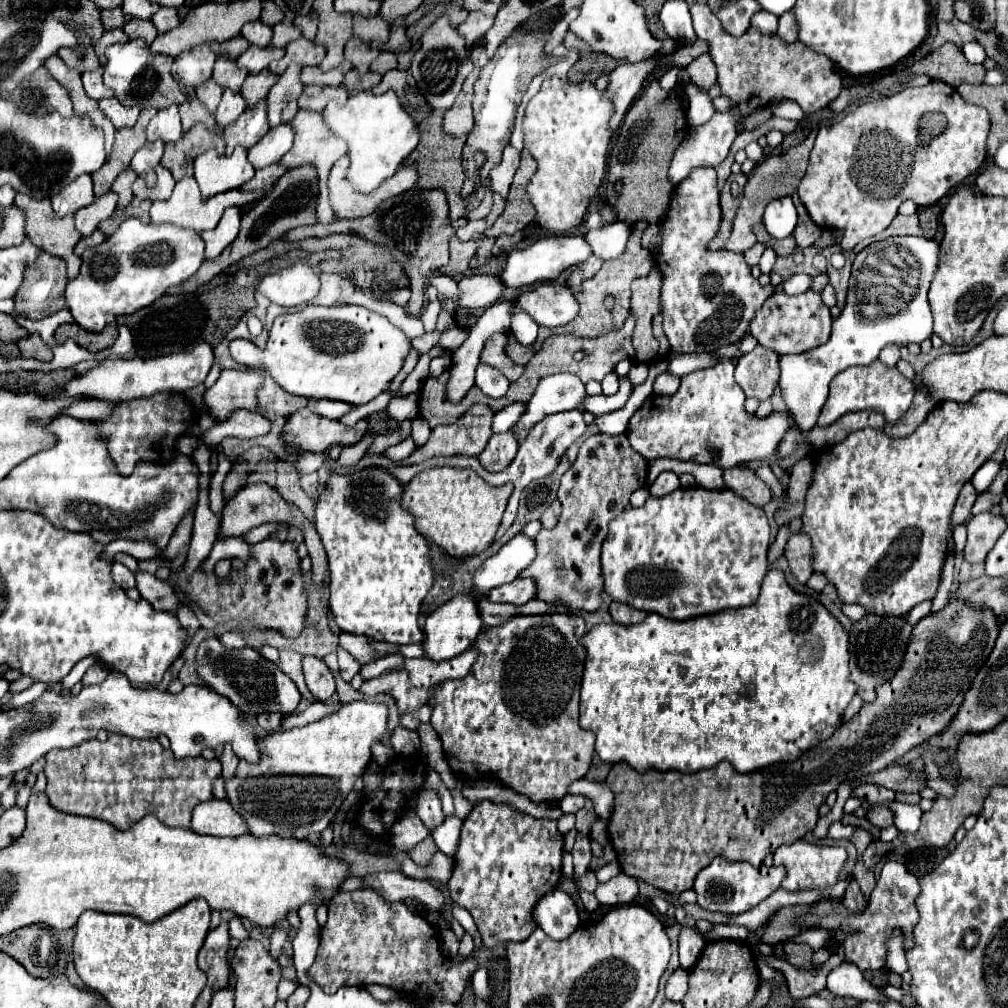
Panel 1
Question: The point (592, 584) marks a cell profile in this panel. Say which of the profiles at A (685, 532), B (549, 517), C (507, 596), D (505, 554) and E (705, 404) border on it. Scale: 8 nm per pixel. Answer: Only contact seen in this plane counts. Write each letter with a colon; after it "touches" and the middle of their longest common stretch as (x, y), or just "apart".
A: touches (601, 548)
B: touches (558, 517)
C: touches (535, 581)
D: touches (534, 557)
E: touches (634, 448)

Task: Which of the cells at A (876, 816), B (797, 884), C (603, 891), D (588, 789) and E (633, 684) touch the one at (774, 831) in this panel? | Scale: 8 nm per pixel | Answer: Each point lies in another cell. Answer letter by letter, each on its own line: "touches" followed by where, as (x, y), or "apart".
A: apart
B: touches (787, 843)
C: touches (630, 875)
D: touches (613, 798)
E: touches (724, 760)

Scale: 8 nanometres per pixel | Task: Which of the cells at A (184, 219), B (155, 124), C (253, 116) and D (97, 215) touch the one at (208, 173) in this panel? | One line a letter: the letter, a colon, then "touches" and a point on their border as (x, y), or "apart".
A: touches (212, 197)
B: apart
C: touches (234, 149)
D: apart

